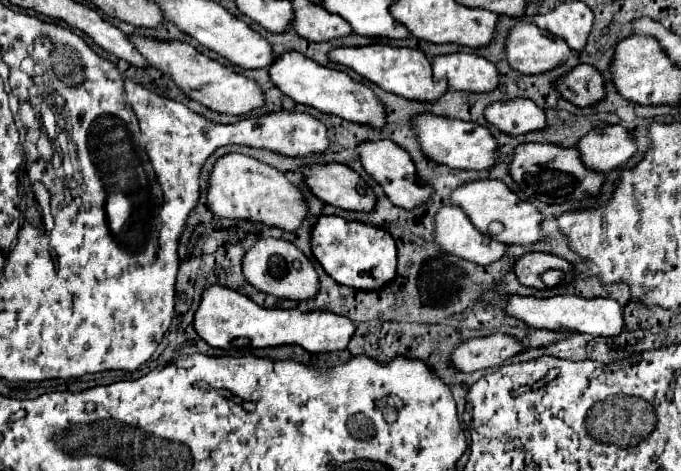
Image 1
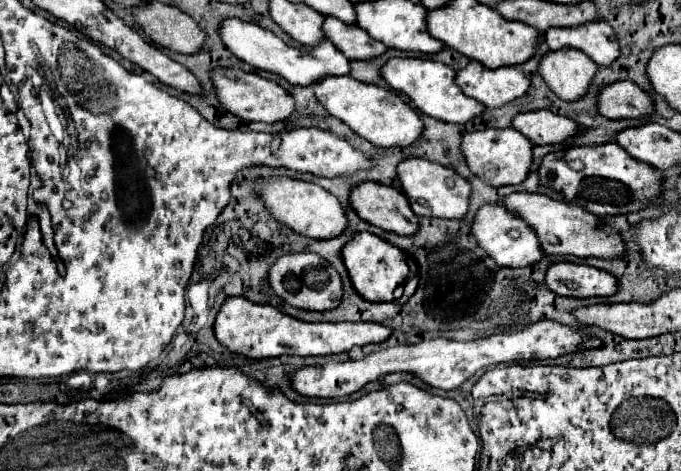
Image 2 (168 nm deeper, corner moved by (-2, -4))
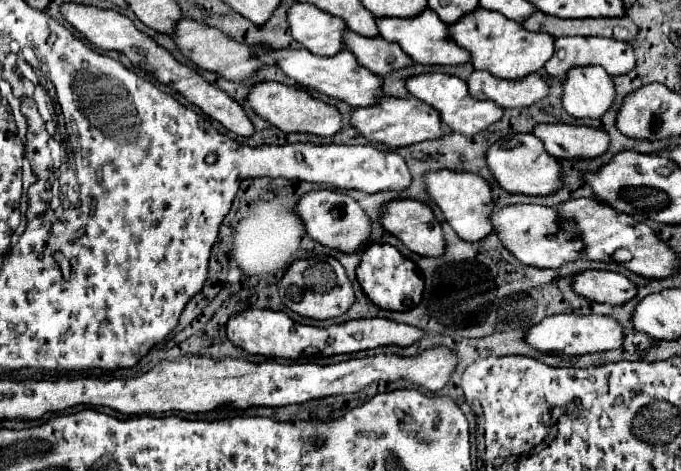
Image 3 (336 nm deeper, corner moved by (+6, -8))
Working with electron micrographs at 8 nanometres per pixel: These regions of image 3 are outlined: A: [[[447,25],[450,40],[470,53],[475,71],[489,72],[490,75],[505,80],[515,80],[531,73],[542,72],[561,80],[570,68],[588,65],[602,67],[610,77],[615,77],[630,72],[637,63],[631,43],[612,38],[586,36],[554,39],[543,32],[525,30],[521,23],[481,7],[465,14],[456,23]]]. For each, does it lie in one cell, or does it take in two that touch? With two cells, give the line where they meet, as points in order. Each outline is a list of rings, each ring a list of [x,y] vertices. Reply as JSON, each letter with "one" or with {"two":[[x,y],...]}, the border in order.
{"A":{"two":[[555,39],[553,41],[553,53],[543,65],[543,71]]}}

